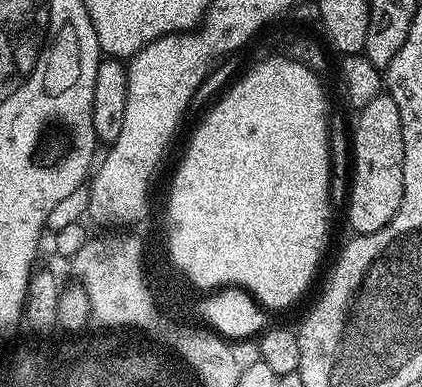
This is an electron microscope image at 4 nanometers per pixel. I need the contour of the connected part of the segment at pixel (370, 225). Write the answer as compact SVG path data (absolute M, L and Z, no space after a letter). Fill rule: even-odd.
M380 93L368 101L357 112L358 124L354 127L354 180L350 183L350 208L346 211L346 219L350 222L351 232L359 235L376 233L396 217L396 209L400 209L400 197L404 197L404 137L400 125L400 109L396 109L396 101L392 101L389 93Z

